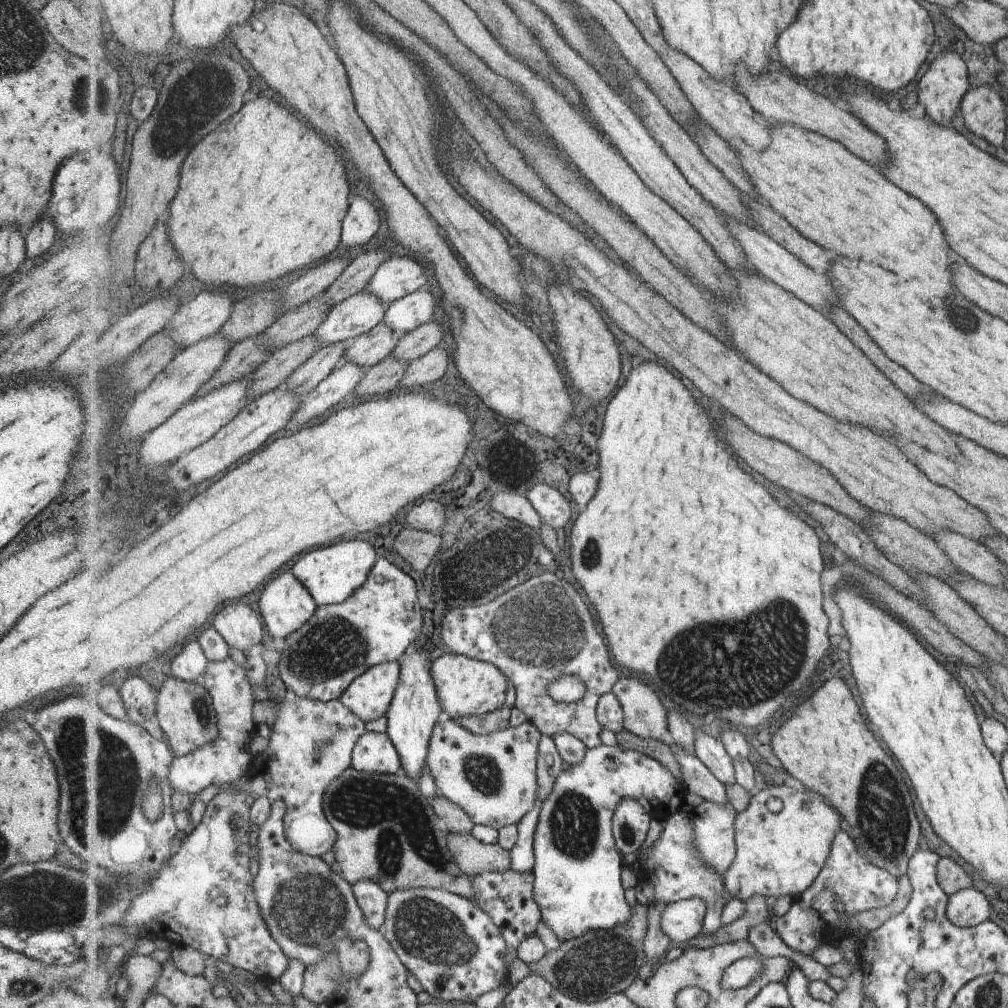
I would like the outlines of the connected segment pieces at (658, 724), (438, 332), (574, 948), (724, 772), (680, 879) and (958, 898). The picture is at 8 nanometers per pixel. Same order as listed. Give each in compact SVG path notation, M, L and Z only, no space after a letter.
M640 675L622 676L615 694L624 708L624 728L640 737L670 742L669 714L651 684Z
M431 321L401 336L401 340L391 355L413 362L438 347L443 342L443 338L445 338L443 326L439 322Z
M637 904L633 907L633 916L627 924L617 926L606 931L591 931L582 937L562 941L556 951L549 951L539 962L527 964L530 974L543 975L543 978L551 981L553 986L559 988L569 996L587 1002L597 1002L611 998L614 994L625 993L634 980L639 976L639 970L646 958L644 951L647 936L647 904Z
M696 730L695 754L703 761L709 771L723 784L733 785L736 782L734 758L726 749L725 743L711 734Z
M687 807L678 813L672 814L667 820L660 837L651 846L648 865L643 870L644 874L637 881L649 881L655 889L656 900L664 903L674 903L682 896L684 898L702 897L708 906L707 919L704 924L703 934L719 932L725 925L722 914L725 904L724 878L699 855L700 850L696 845L695 823L692 819L693 812Z
M973 886L947 897L945 915L958 927L972 927L989 918L987 898Z

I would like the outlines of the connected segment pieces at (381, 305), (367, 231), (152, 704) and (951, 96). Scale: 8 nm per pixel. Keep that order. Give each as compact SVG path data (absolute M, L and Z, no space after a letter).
M365 290L350 296L347 300L332 308L325 322L315 332L315 336L322 342L320 348L333 343L345 342L345 340L351 340L351 338L357 339L362 334L373 330L379 323L383 322L390 306L385 304L378 296Z
M355 196L350 203L342 230L342 244L347 248L359 248L373 240L381 228L381 214L373 202L363 196Z
M141 676L129 678L120 688L125 706L131 722L145 724L157 715L157 694L153 692L151 684Z
M939 51L938 56L931 61L928 68L924 69L924 72L916 82L918 102L924 104L925 114L931 117L931 120L939 126L950 126L951 118L953 118L953 114L955 114L957 106L959 106L959 100L965 94L965 90L969 88L965 65L963 58L957 53Z

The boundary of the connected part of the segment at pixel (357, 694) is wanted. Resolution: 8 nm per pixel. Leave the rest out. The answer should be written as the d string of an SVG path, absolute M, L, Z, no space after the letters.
M400 661L372 666L342 695L343 704L367 724L381 718L394 700L401 672Z

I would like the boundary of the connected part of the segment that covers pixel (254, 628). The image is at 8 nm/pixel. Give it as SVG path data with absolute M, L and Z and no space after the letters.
M241 602L229 604L229 610L225 604L223 610L216 614L213 625L230 646L242 651L261 644L265 636L259 614L255 614L249 606Z

